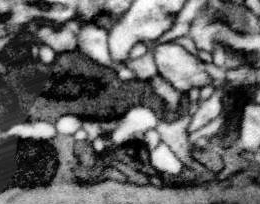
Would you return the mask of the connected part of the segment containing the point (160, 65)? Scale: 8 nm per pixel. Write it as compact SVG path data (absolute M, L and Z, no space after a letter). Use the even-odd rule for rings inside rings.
M163 42L157 44L153 50L155 64L159 74L177 90L185 92L193 86L205 86L205 84L215 84L215 88L221 88L223 84L217 80L211 80L207 72L199 66L197 58L189 54L183 46L175 42Z

